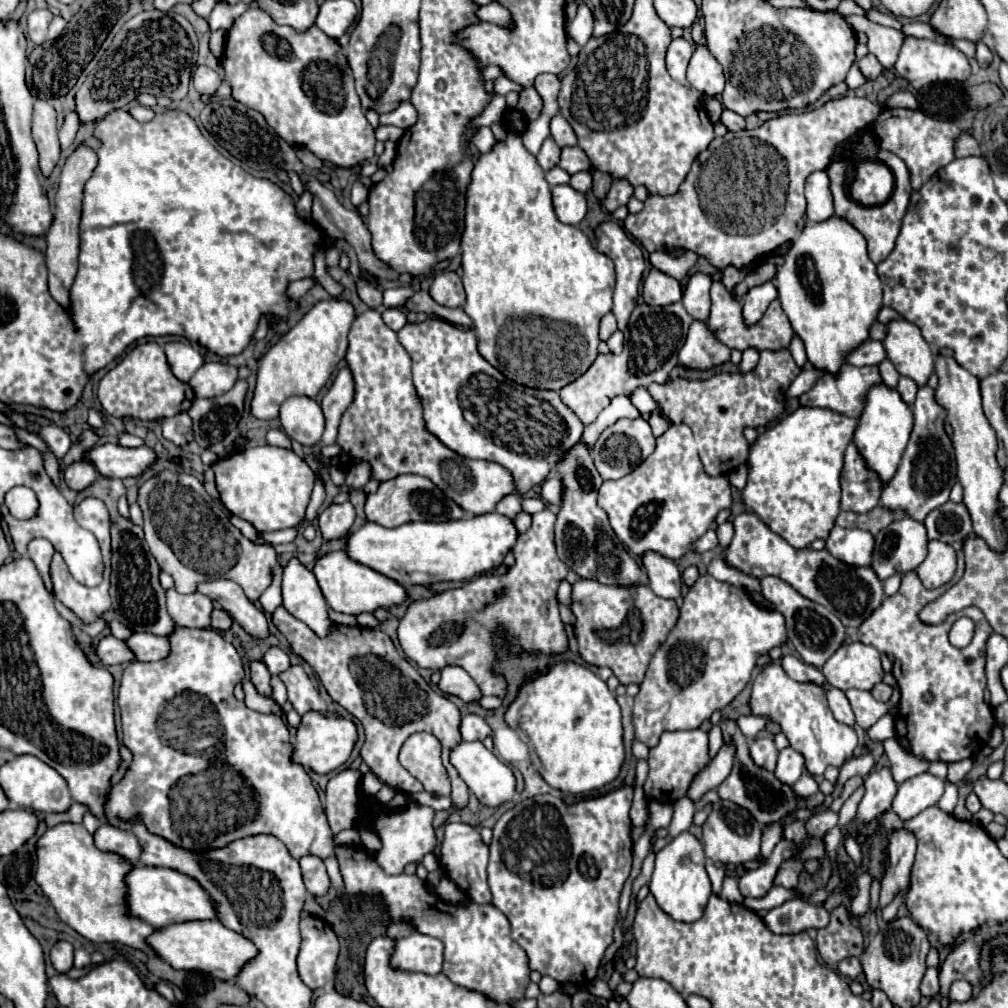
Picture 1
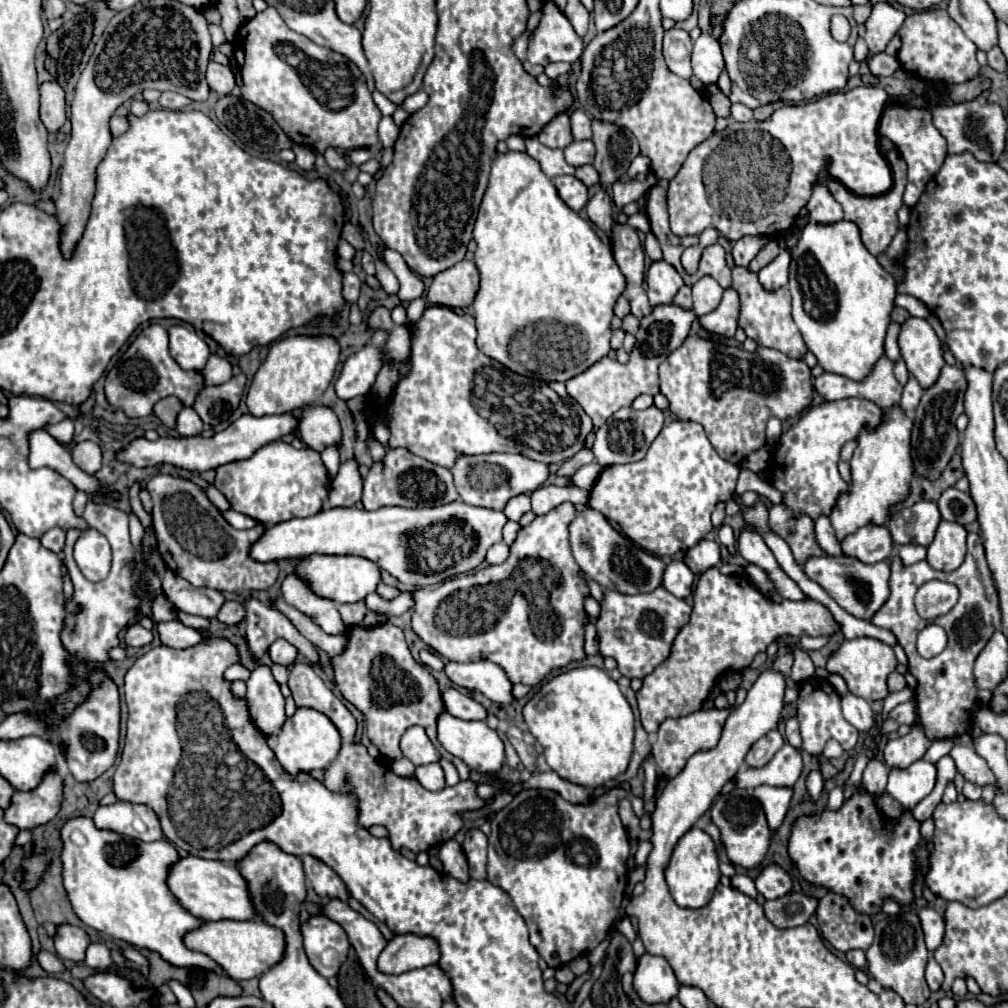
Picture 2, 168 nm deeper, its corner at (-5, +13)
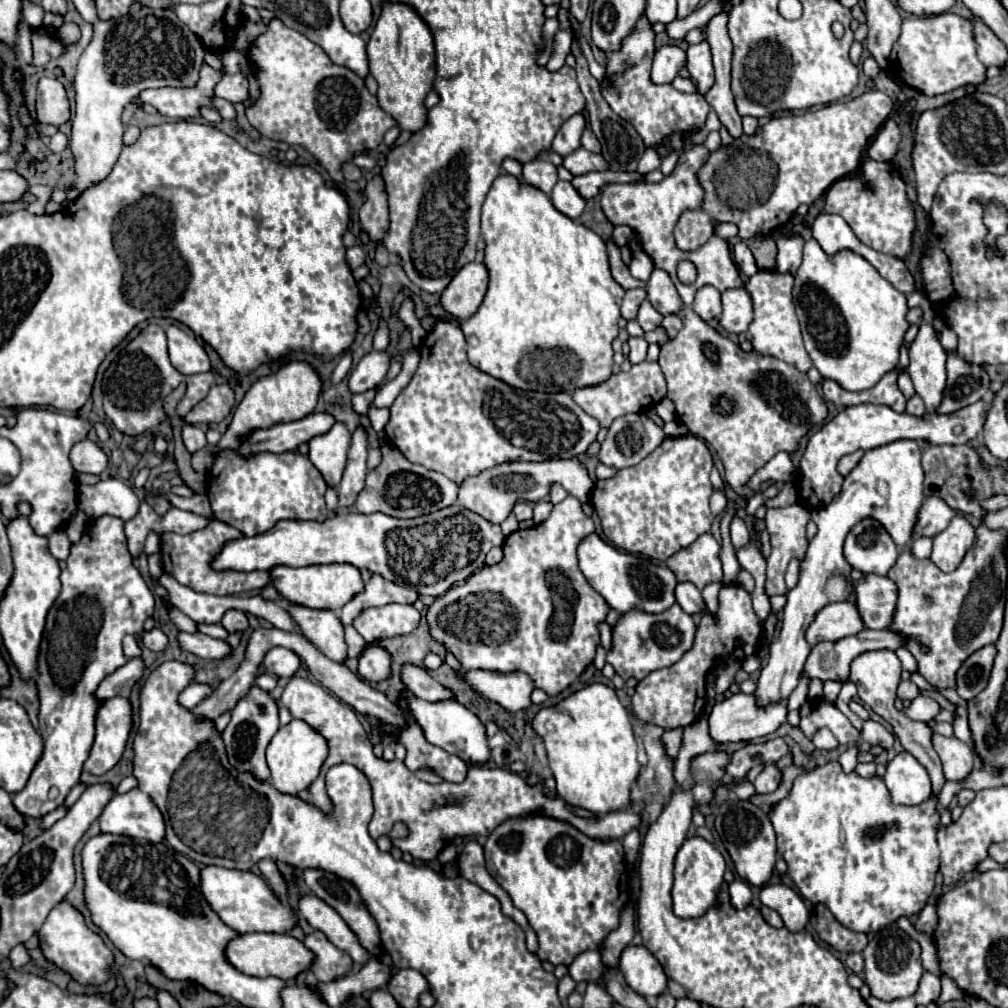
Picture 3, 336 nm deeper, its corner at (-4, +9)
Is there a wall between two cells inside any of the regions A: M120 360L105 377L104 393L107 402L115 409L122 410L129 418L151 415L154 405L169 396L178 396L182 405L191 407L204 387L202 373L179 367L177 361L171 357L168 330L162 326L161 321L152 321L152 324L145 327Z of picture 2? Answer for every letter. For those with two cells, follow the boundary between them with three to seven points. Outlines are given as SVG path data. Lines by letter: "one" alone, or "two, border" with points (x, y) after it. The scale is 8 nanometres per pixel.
A: one

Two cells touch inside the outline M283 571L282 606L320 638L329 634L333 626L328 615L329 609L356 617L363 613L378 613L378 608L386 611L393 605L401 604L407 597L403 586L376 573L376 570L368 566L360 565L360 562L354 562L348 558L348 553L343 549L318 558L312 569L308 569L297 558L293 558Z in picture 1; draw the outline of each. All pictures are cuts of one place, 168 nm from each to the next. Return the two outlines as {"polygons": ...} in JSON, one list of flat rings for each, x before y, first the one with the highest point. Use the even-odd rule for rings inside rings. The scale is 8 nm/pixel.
{"polygons":[[[345,550,330,552,322,558,318,558,311,569,316,581,320,585,320,591,327,602,329,609,341,614,354,615,363,613,378,613,378,608,386,611,393,605,399,605,407,597,406,589,392,579,385,577,368,566,360,565,348,558]],[[297,558,291,559,283,571,282,606,294,618,304,622,313,634,324,638,330,633,333,622,316,576]]]}

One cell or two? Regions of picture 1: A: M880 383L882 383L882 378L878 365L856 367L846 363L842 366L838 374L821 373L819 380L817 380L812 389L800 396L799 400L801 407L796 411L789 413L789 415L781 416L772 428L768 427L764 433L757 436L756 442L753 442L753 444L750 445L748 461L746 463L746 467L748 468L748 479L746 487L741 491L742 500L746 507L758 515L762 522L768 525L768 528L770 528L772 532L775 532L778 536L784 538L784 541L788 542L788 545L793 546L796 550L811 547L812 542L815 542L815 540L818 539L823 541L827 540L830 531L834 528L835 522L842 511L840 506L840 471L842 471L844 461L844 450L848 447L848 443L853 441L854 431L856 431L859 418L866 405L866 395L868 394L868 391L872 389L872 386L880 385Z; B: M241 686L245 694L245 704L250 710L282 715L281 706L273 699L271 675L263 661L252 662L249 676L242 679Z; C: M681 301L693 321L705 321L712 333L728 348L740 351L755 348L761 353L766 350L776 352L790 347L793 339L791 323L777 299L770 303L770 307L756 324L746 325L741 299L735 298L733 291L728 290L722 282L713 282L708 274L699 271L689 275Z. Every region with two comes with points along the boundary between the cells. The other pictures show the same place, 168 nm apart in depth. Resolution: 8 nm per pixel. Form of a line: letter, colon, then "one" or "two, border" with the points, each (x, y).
A: two, border (801, 407), (828, 407), (858, 419)
B: two, border (248, 677), (253, 687), (259, 693), (272, 699)
C: two, border (713, 282), (709, 291), (710, 311), (706, 321)

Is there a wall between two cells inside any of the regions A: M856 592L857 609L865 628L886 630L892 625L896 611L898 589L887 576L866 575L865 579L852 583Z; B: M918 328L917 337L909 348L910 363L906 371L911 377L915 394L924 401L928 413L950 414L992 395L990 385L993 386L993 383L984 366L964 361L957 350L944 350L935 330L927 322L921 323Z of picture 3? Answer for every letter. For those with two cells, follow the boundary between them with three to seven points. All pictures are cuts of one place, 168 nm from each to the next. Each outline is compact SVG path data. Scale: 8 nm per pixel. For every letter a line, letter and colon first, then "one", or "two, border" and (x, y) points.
A: one
B: two, border (947, 350), (946, 383), (943, 397), (936, 409), (937, 411)

